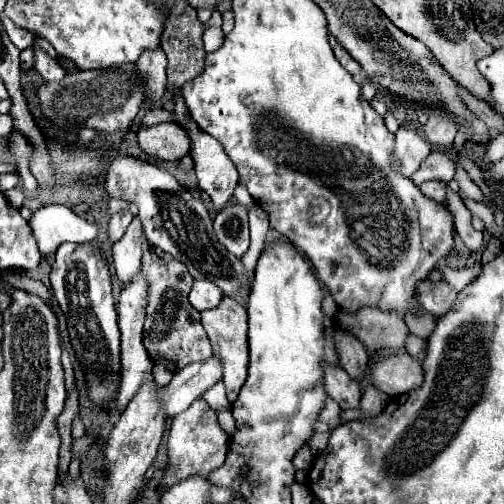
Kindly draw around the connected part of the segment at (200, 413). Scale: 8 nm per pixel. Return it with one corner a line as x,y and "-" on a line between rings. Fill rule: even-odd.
198,398
186,412
172,418
172,428
168,436
168,458
174,468
170,468
164,474
164,480
166,484
174,486
178,484
178,480
184,480
192,474
212,472
224,464
226,452
228,452
228,434
220,428
216,412
206,404
204,398

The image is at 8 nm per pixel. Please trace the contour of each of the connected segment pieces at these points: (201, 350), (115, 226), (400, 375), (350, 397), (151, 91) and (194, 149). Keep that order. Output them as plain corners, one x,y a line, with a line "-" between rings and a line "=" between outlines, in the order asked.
148,244
144,248
144,270
150,278
150,308
146,316
144,346
154,362
160,362
170,372
182,370
190,364
190,354
196,354
196,361
205,361
212,356
212,346
206,330
200,324
200,312
188,302
188,294
194,278
188,268
174,258
164,260
166,252
158,246
=
120,210
120,212
112,214
110,224
108,224
108,236
110,236
110,242
116,242
116,240
122,238
122,234
126,232
128,224
132,222
132,218
134,218
134,216
132,216
132,212
128,212
128,210
=
392,354
370,364
370,384
388,396
404,394
422,384
422,364
410,354
=
322,362
324,372
324,390
330,398
334,398
342,410
358,408
360,404
360,384
352,380
340,366
=
162,48
146,50
138,58
138,72
146,76
146,96
156,100
166,92
166,54
=
200,129
189,131
188,135
198,186
210,194
214,210
220,212
228,204
238,184
238,172
232,160
226,156
226,150
222,148
222,144
218,144
218,140
214,140
214,136

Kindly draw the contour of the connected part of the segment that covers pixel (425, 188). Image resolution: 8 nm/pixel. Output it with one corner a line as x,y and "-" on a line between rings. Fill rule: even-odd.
428,180
428,182
422,182
422,184
420,184
420,190
422,190
428,198
438,200
438,202
444,202
444,200
446,200
448,184
442,182
442,180

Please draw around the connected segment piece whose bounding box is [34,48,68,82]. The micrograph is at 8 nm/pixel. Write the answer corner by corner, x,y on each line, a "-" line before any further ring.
34,48
34,60
36,60
34,68
40,72
40,76
42,76
46,82
58,82
58,80
62,80
62,78
68,74
58,60
50,58
50,56
48,56
44,50
40,50
40,48

